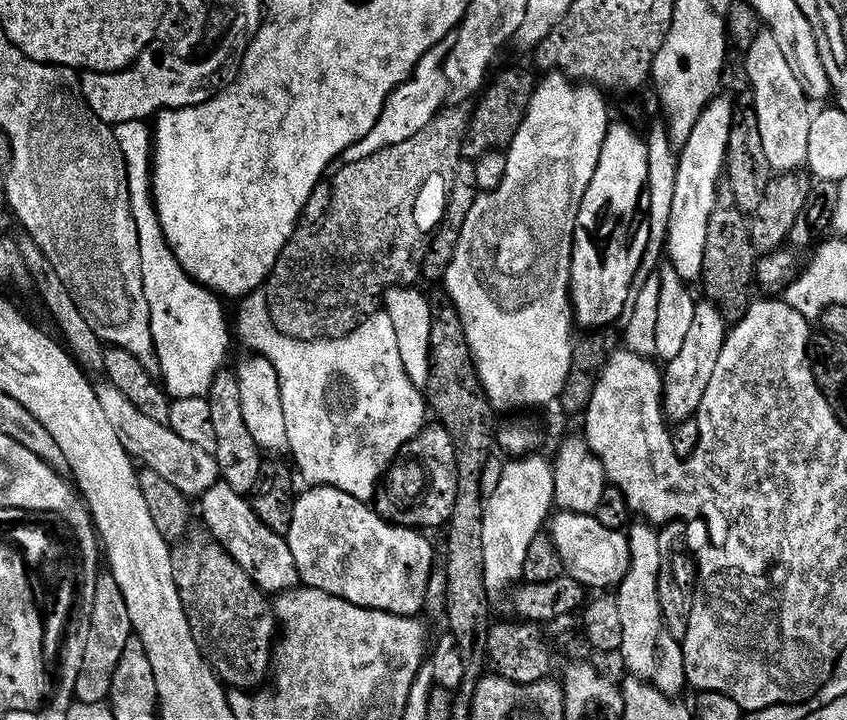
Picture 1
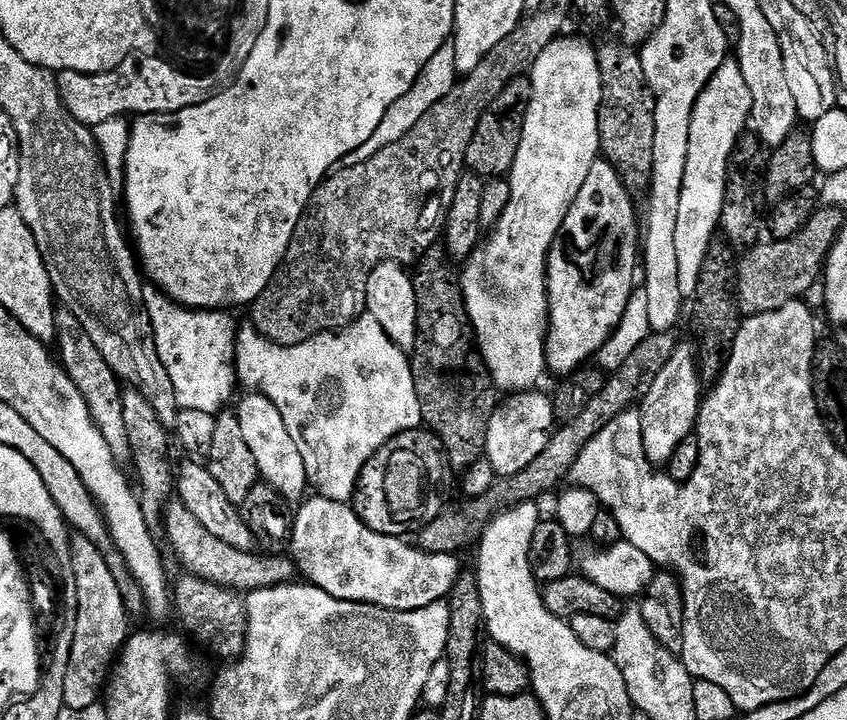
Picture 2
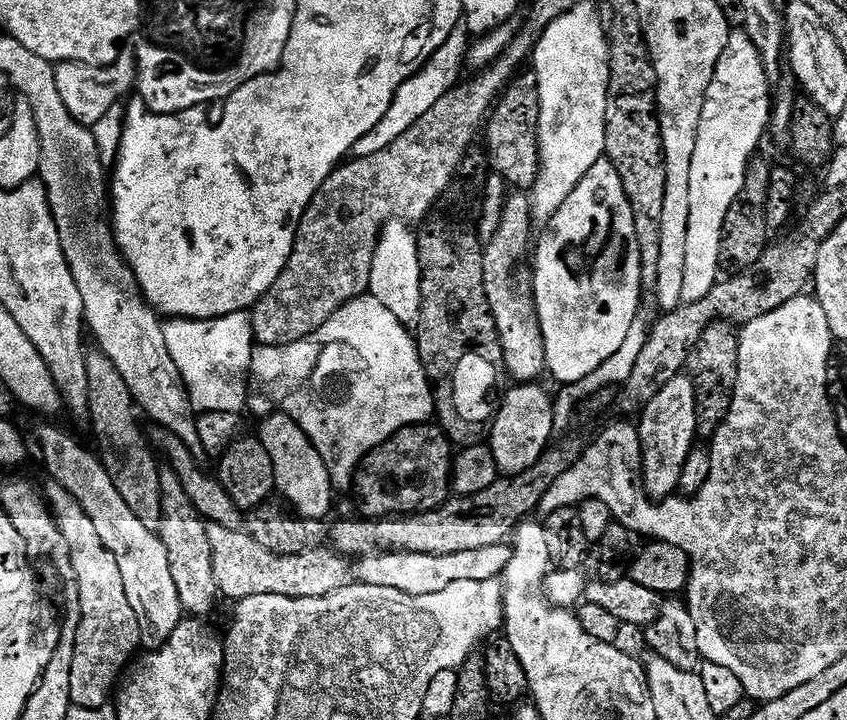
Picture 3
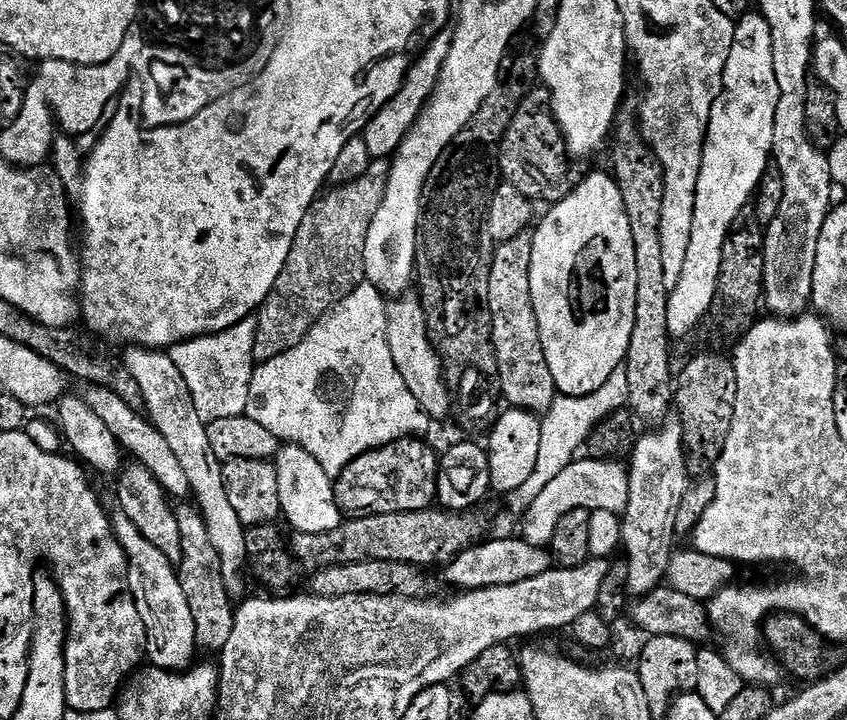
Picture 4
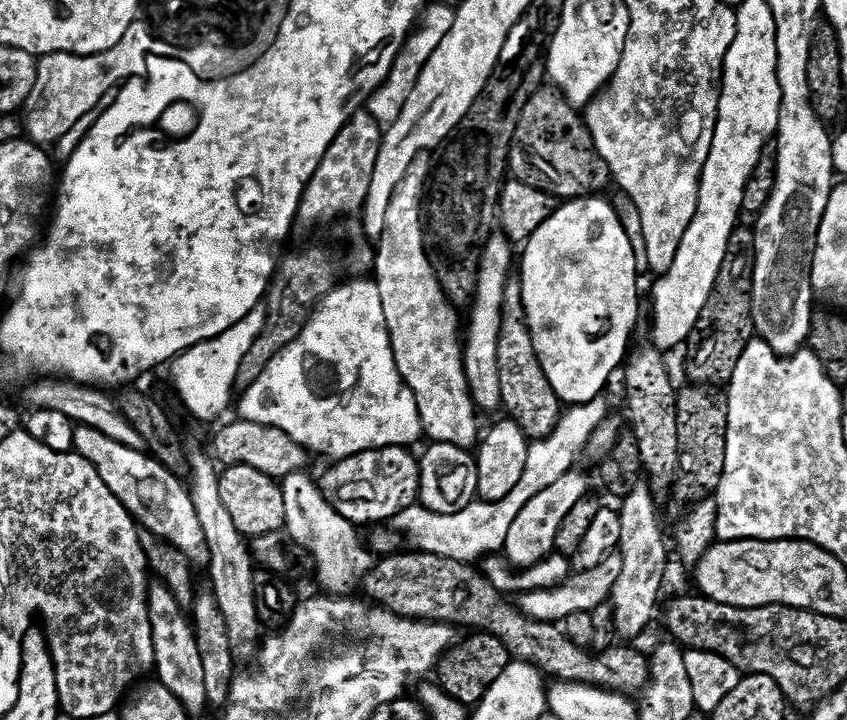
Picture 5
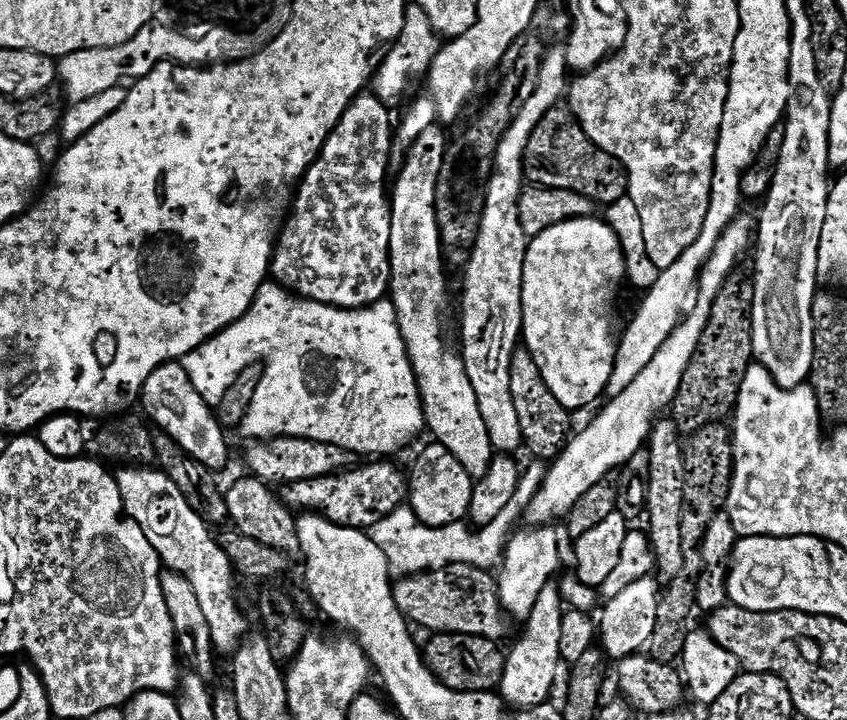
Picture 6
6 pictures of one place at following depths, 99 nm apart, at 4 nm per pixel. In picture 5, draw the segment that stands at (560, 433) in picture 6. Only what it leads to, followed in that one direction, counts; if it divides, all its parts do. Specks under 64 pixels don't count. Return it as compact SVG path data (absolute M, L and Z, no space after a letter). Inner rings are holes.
M509 279L504 291L504 317L498 338L498 370L502 378L502 404L507 415L516 421L529 441L546 439L558 426L562 415L562 402L554 394L554 386L546 378L534 350L528 321L524 318L524 303L519 279Z

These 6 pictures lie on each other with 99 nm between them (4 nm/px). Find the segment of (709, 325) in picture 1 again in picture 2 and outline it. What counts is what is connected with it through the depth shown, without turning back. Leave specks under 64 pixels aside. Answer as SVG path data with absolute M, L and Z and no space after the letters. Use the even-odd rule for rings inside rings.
M681 343L662 370L662 374L654 378L638 408L642 422L644 450L653 465L667 465L683 440L693 435L702 403L700 388L702 389L702 381L697 349L693 345L691 348L690 345Z

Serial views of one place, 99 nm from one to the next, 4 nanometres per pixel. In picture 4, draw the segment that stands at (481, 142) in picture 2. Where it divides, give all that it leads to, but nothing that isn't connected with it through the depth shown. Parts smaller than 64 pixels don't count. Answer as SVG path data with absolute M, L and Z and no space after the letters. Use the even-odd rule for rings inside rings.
M534 87L526 94L526 98L522 98L522 106L518 106L518 114L514 114L514 122L510 122L504 135L500 147L500 175L529 200L545 200L545 205L551 206L564 200L578 183L577 177L572 177L568 160L570 153L552 113L552 99L548 89Z

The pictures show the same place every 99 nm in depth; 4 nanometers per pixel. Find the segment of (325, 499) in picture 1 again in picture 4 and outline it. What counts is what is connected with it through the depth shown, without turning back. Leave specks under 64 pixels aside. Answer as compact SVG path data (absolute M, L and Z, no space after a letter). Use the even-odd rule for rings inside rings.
M511 536L488 538L473 544L460 552L445 567L444 572L447 580L452 585L460 587L460 590L476 591L528 581L548 572L553 566L552 555L545 547L532 546L521 537Z

